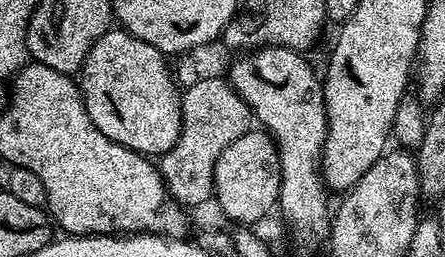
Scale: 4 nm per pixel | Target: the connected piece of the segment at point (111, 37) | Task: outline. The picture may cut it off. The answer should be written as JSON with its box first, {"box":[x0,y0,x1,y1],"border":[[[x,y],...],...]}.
{"box":[79,29,181,157],"border":[[[124,29],[105,31],[103,37],[95,41],[95,45],[87,53],[85,63],[81,66],[79,86],[81,96],[85,98],[87,113],[91,121],[95,121],[99,133],[146,157],[160,157],[173,148],[175,141],[179,141],[181,132],[181,95],[179,87],[177,91],[176,85],[173,84],[165,63],[166,56],[162,55],[159,49],[155,49],[155,45],[139,41],[139,37],[130,35]]]}

